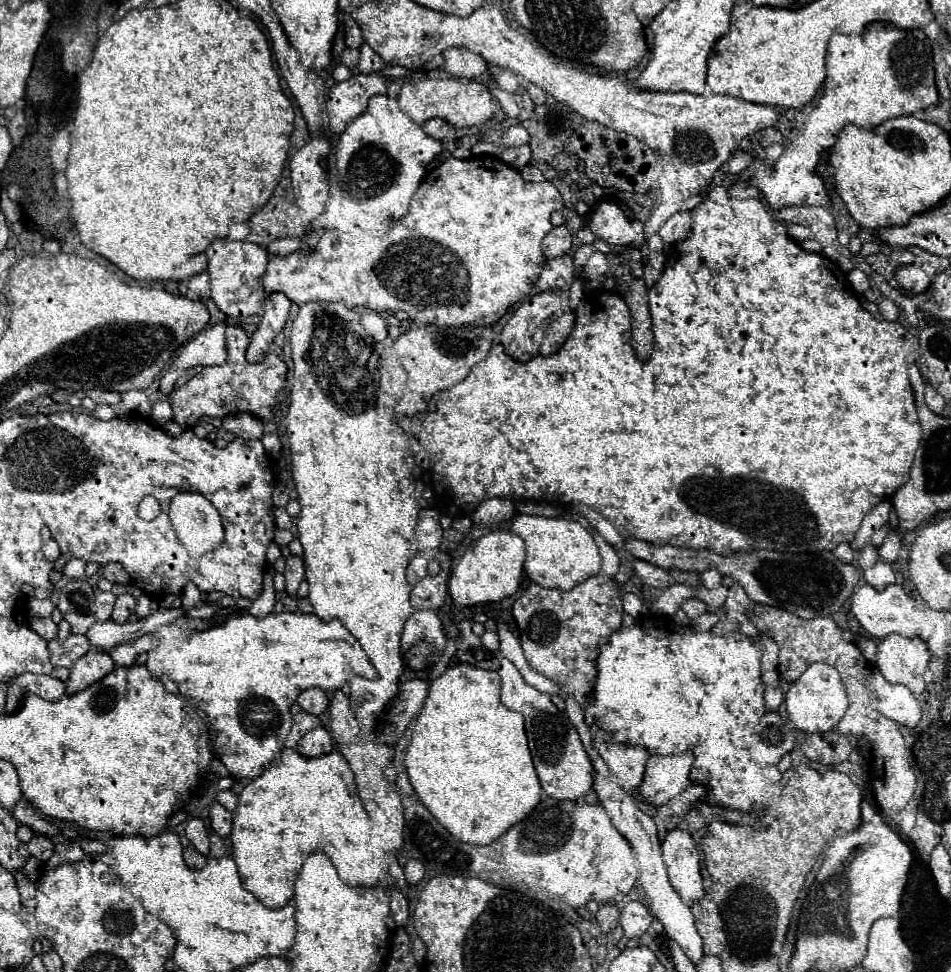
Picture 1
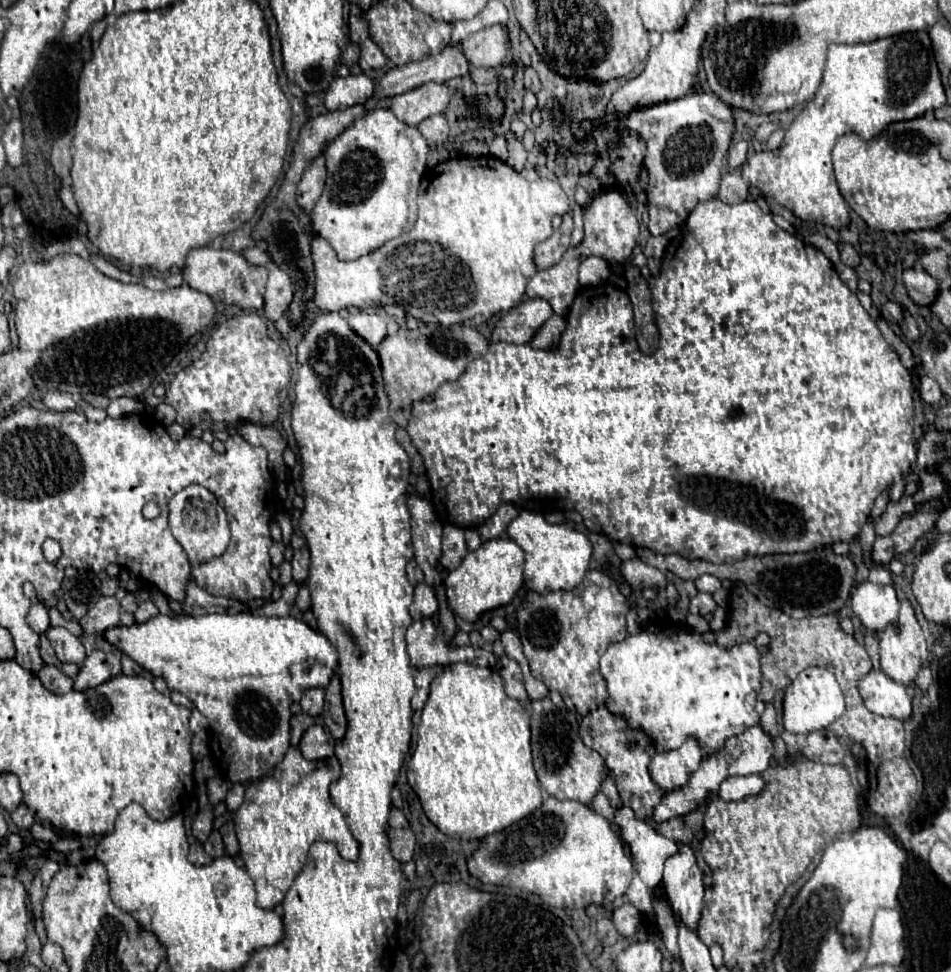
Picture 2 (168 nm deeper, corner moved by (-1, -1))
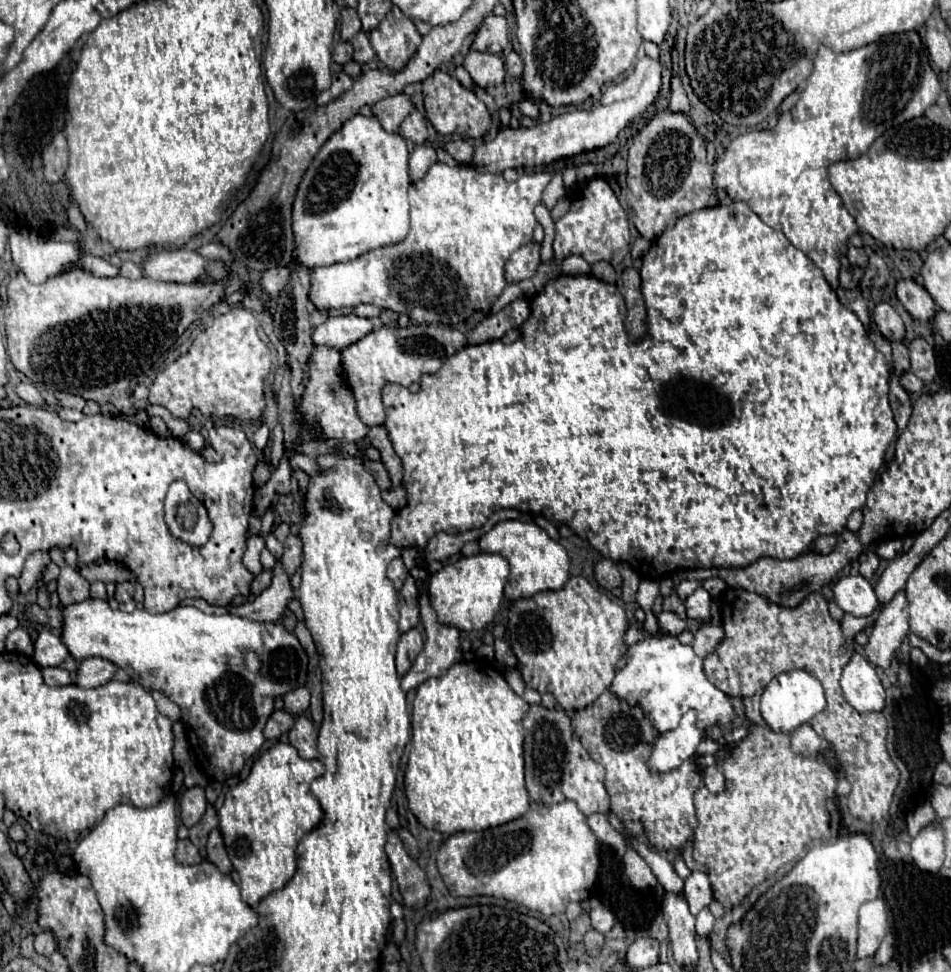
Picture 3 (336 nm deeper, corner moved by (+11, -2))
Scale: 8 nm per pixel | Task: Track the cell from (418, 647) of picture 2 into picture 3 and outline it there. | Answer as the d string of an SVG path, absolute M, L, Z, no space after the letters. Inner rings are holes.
M410 629L410 631L402 633L402 637L398 641L398 651L396 651L398 675L404 675L412 667L414 659L422 651L422 647L424 647L424 639L418 629Z

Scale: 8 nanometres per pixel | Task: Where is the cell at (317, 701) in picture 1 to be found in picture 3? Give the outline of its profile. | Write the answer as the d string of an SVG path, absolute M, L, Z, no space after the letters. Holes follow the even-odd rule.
M298 687L284 695L284 711L288 711L290 715L298 717L306 713L308 707L310 707L310 691L306 687Z

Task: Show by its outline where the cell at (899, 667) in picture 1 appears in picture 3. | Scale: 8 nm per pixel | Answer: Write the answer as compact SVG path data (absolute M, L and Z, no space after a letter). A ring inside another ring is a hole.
M898 591L894 599L878 611L870 639L864 647L868 661L880 669L888 669L909 631L908 601L904 591Z

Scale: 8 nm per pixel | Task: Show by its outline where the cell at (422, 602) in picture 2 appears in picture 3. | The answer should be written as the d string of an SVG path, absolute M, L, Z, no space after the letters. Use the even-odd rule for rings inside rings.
M412 577L404 581L400 591L400 631L408 631L416 627L420 621L420 605L418 605L418 589Z

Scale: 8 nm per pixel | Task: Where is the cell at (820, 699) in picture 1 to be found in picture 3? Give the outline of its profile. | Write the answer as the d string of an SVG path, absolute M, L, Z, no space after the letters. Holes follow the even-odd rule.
M802 669L780 673L766 685L762 693L762 717L772 731L790 733L798 729L802 723L808 723L814 715L818 715L824 709L826 709L826 697L824 697L822 683Z

